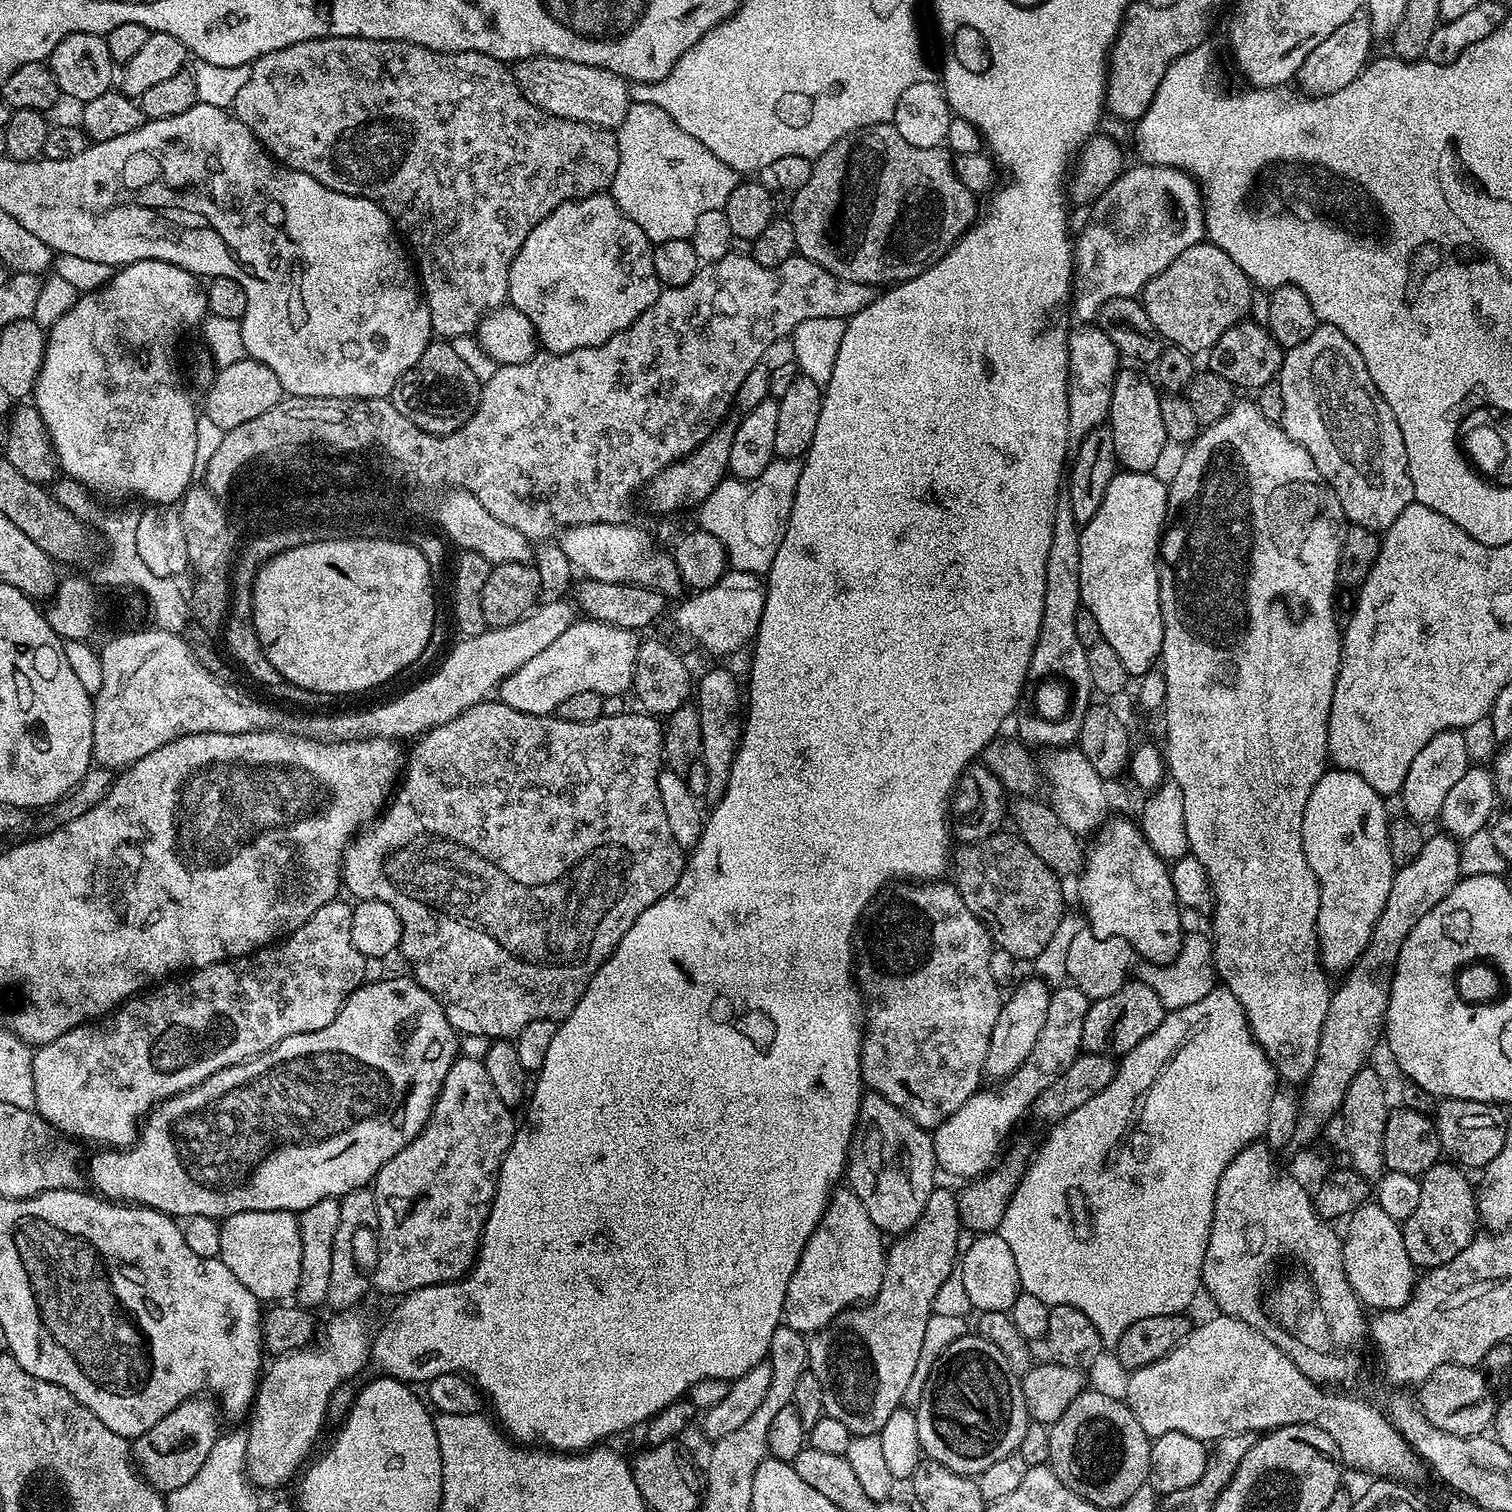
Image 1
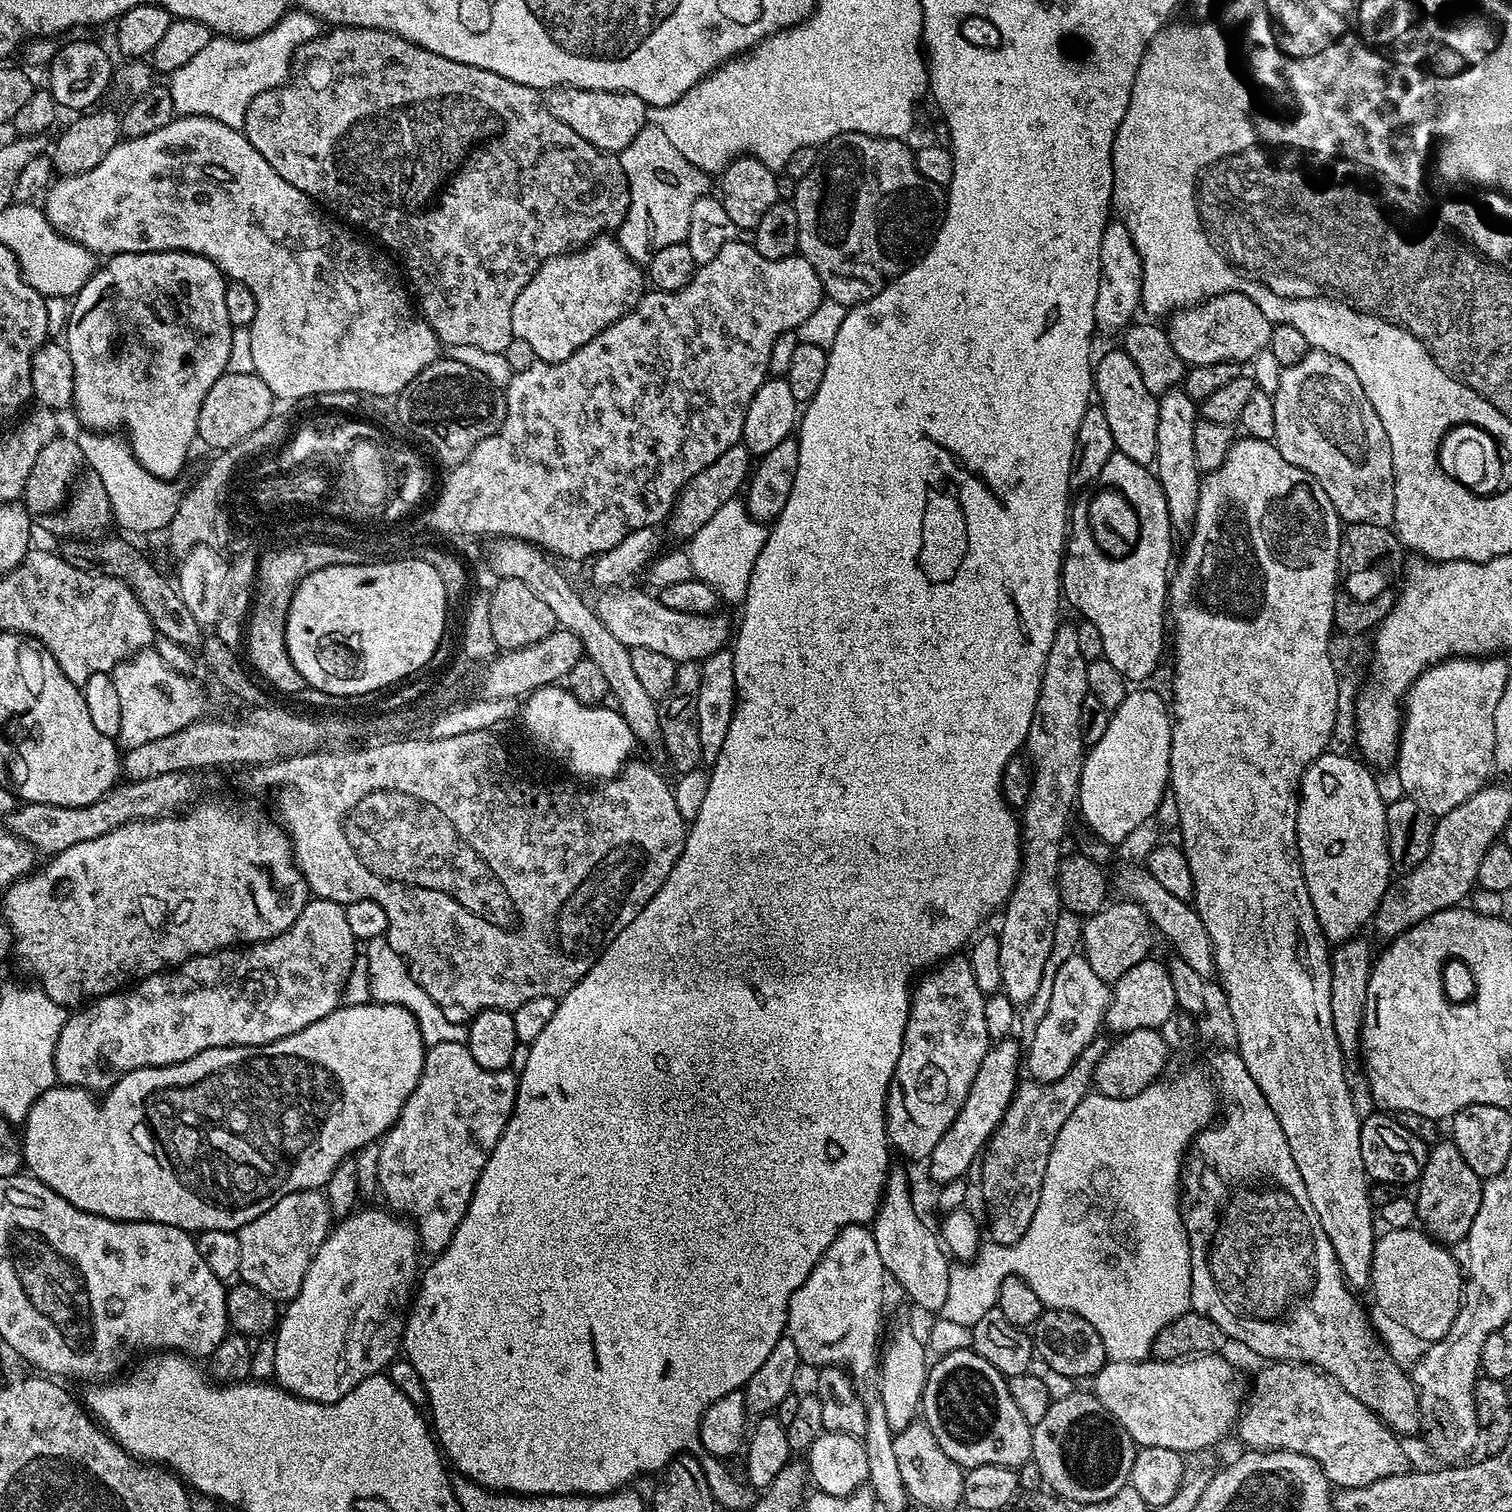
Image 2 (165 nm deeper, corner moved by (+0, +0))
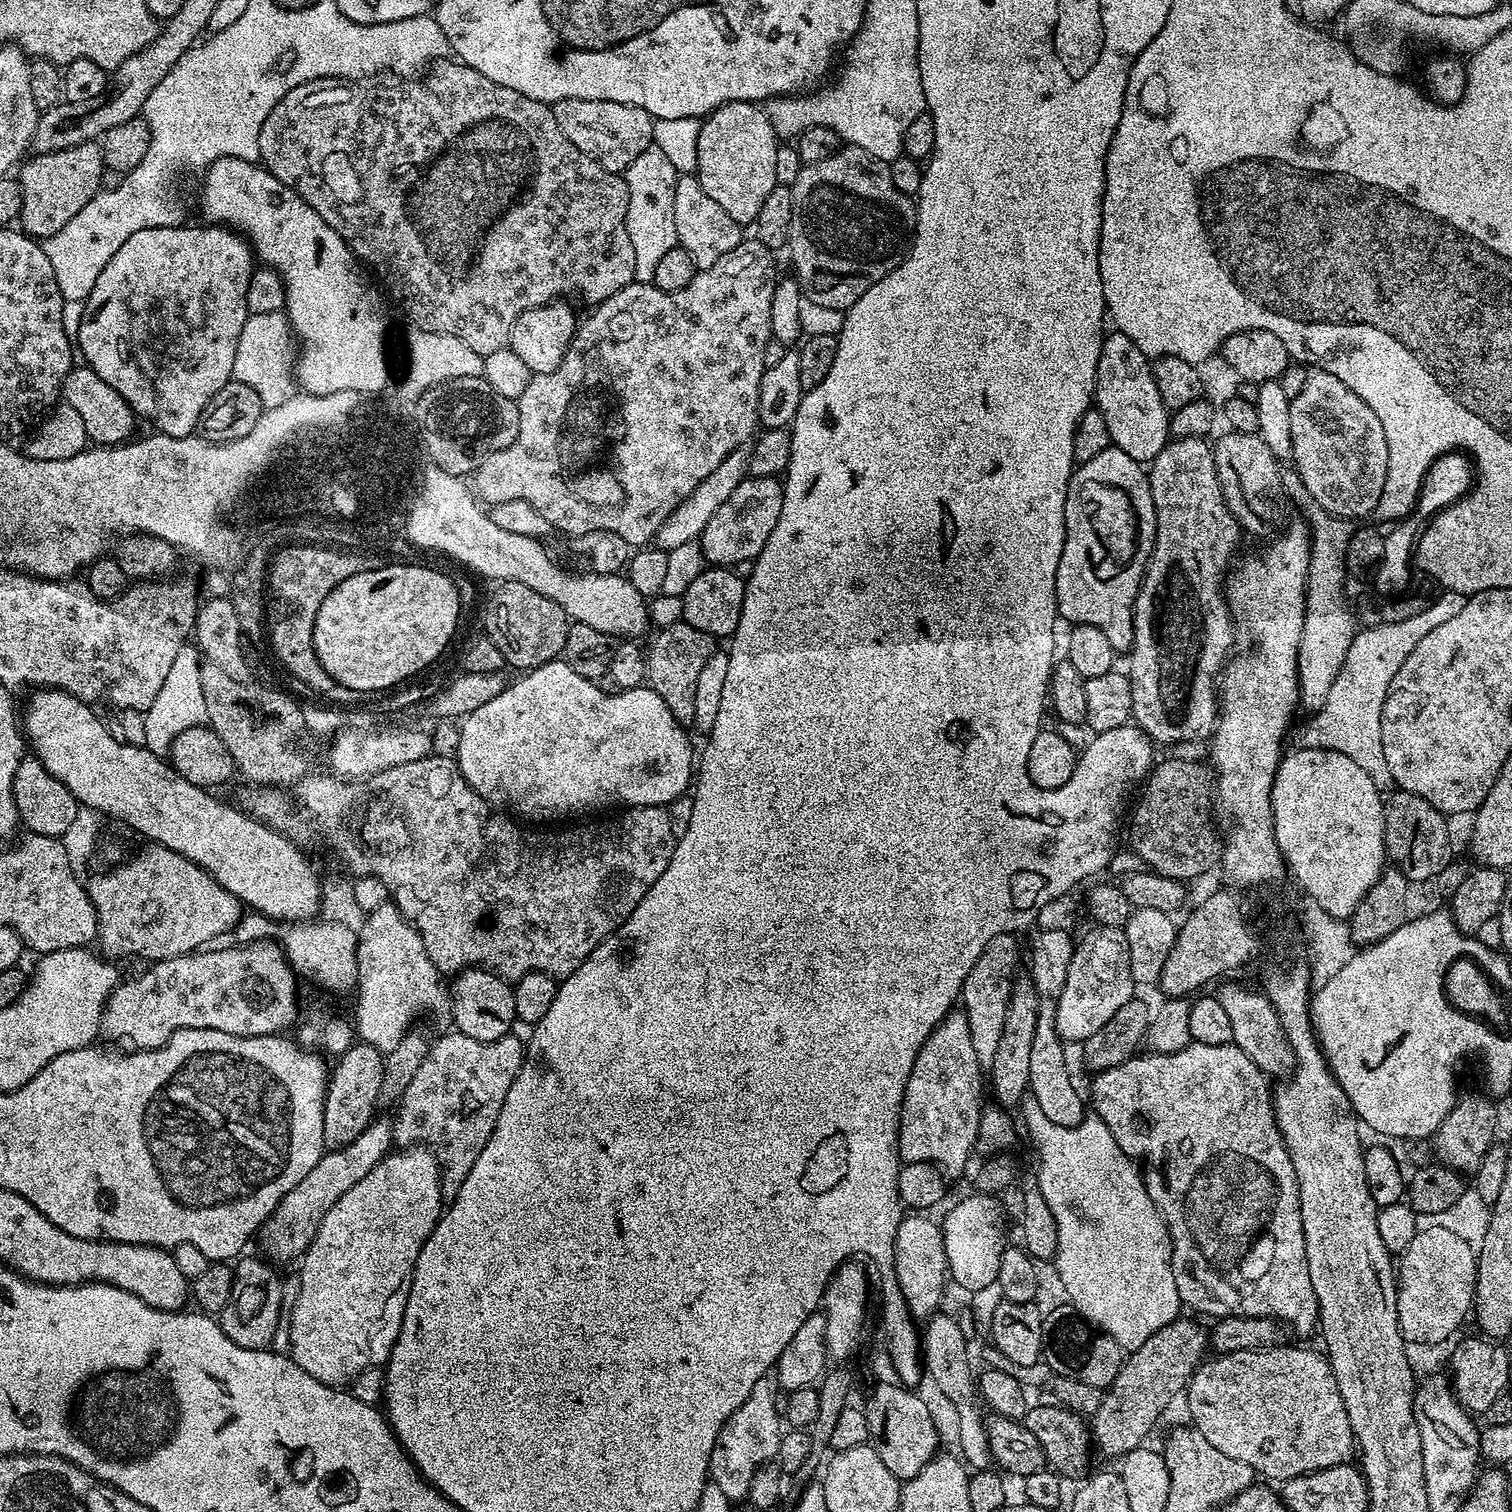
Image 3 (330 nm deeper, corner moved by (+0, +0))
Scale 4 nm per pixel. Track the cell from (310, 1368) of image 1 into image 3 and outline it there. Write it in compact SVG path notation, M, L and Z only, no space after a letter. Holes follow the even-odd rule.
M413 1146L393 1151L385 1156L382 1162L378 1162L378 1166L374 1166L374 1170L370 1170L370 1174L366 1174L366 1178L362 1178L362 1182L350 1186L350 1190L346 1190L346 1194L342 1194L342 1198L338 1198L338 1202L334 1202L334 1206L330 1206L326 1218L322 1218L316 1237L312 1239L310 1246L299 1261L300 1289L296 1292L296 1305L292 1308L292 1317L287 1317L286 1320L290 1334L292 1360L298 1362L298 1366L302 1366L302 1370L306 1370L306 1374L310 1374L310 1378L318 1378L318 1382L323 1384L344 1386L358 1374L362 1374L362 1370L387 1365L388 1355L392 1352L392 1347L402 1326L402 1318L406 1310L418 1254L422 1254L422 1246L428 1241L434 1226L440 1221L445 1204L446 1201L440 1189L440 1163L436 1161L436 1156L429 1148Z

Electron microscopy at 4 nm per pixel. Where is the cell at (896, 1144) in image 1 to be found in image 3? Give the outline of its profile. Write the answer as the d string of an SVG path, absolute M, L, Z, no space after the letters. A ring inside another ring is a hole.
M936 1312L930 1316L925 1323L926 1327L922 1330L921 1337L921 1351L922 1362L928 1377L934 1382L939 1392L952 1404L957 1416L959 1417L956 1426L958 1428L958 1444L962 1452L961 1457L967 1464L969 1469L975 1471L985 1471L989 1469L992 1464L991 1452L989 1450L987 1427L984 1423L984 1418L981 1418L978 1406L978 1390L974 1379L974 1372L972 1376L972 1368L970 1366L970 1358L968 1356L968 1342L961 1326L953 1320L952 1317L942 1314L943 1312Z

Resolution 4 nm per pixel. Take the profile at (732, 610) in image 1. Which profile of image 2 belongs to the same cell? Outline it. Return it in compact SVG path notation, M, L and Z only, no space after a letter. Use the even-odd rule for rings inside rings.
M621 586L601 591L600 597L594 600L596 613L600 615L600 621L604 623L606 630L610 630L610 634L614 634L614 638L618 638L618 642L622 642L627 648L655 650L657 654L666 654L666 658L677 662L702 662L729 643L734 628L733 625L728 625L727 618L720 616L721 614L703 616L670 610L670 606L662 606L660 599L651 591L639 592L632 587L634 586Z

